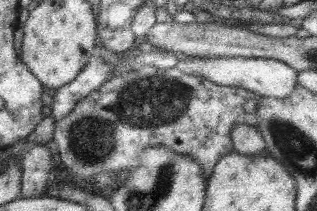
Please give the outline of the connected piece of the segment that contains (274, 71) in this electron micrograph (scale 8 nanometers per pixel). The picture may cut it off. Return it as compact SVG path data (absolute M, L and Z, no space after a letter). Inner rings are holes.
M208 57L182 59L177 61L176 69L184 74L202 76L218 86L240 87L245 91L254 92L259 97L268 99L286 99L297 85L297 73L288 65L275 60L260 60L258 58L228 58Z

